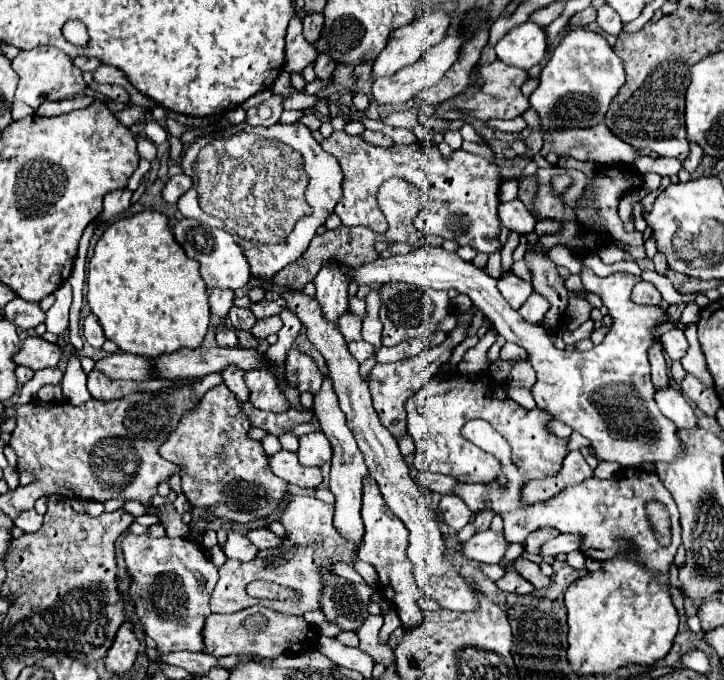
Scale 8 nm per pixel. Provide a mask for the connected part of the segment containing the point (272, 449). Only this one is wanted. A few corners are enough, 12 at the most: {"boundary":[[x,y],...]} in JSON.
{"boundary":[[273,435],[261,439],[265,455],[275,455],[281,443]]}

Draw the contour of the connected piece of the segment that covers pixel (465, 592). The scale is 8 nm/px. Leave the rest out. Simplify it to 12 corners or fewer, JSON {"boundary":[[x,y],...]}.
{"boundary":[[285,293],[323,353],[369,475],[409,529],[425,597],[475,611],[477,593],[445,555],[439,517],[379,423],[357,359],[319,303]]}

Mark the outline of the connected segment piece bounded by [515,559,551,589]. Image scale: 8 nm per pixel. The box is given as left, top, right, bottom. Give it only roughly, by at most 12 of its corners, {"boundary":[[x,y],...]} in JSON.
{"boundary":[[517,559],[515,569],[537,589],[549,587],[551,579],[533,561]]}

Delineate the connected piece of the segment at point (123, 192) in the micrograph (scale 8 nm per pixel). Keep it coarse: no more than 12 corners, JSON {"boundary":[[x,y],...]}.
{"boundary":[[113,191],[105,197],[101,223],[125,211],[133,193]]}

